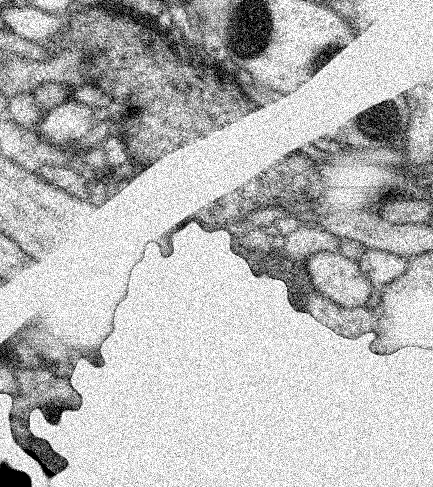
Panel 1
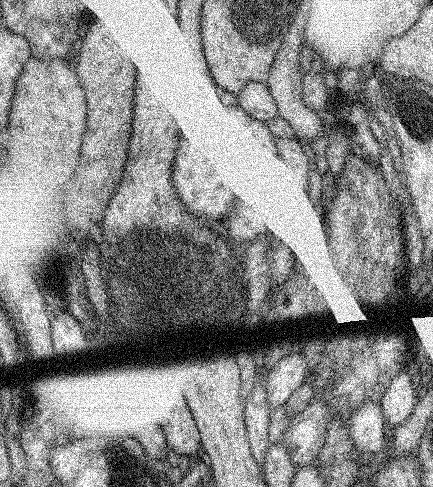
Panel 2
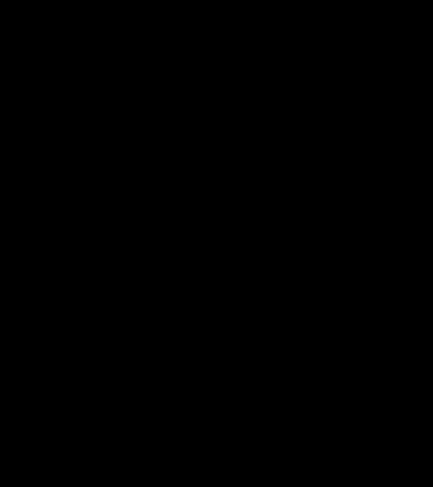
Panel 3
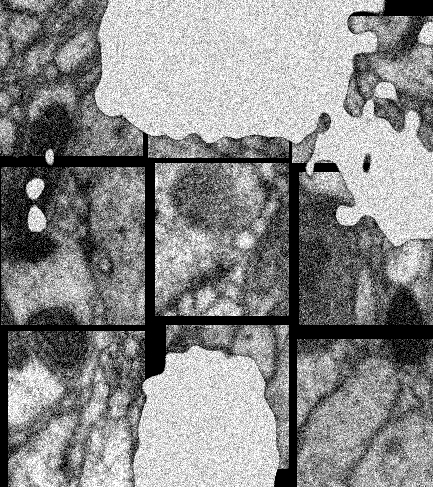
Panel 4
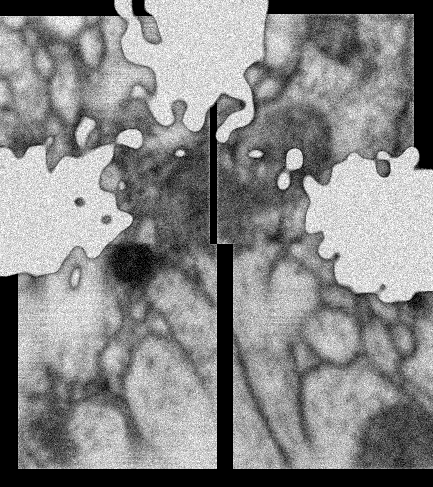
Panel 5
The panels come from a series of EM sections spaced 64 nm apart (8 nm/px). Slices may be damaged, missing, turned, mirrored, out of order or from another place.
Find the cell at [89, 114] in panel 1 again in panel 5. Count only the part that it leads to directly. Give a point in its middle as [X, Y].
[277, 47]

